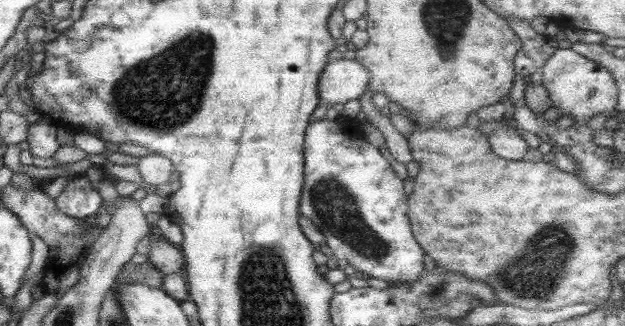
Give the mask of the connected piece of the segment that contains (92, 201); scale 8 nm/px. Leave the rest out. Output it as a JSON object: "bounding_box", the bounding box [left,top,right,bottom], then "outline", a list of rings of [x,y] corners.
{"bounding_box":[54,177,101,220],"outline":[[[74,177],[65,194],[54,199],[56,211],[71,219],[83,220],[90,214],[99,211],[101,196],[92,189],[86,177]]]}

